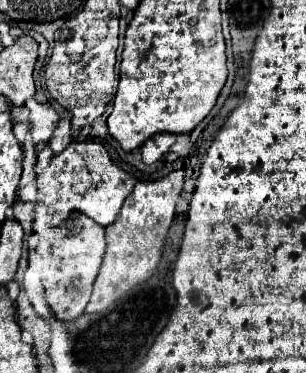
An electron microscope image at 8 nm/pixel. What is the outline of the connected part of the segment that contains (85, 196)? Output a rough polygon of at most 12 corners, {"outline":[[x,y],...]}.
{"outline":[[72,142],[38,176],[34,212],[108,226],[136,178],[100,142]]}

